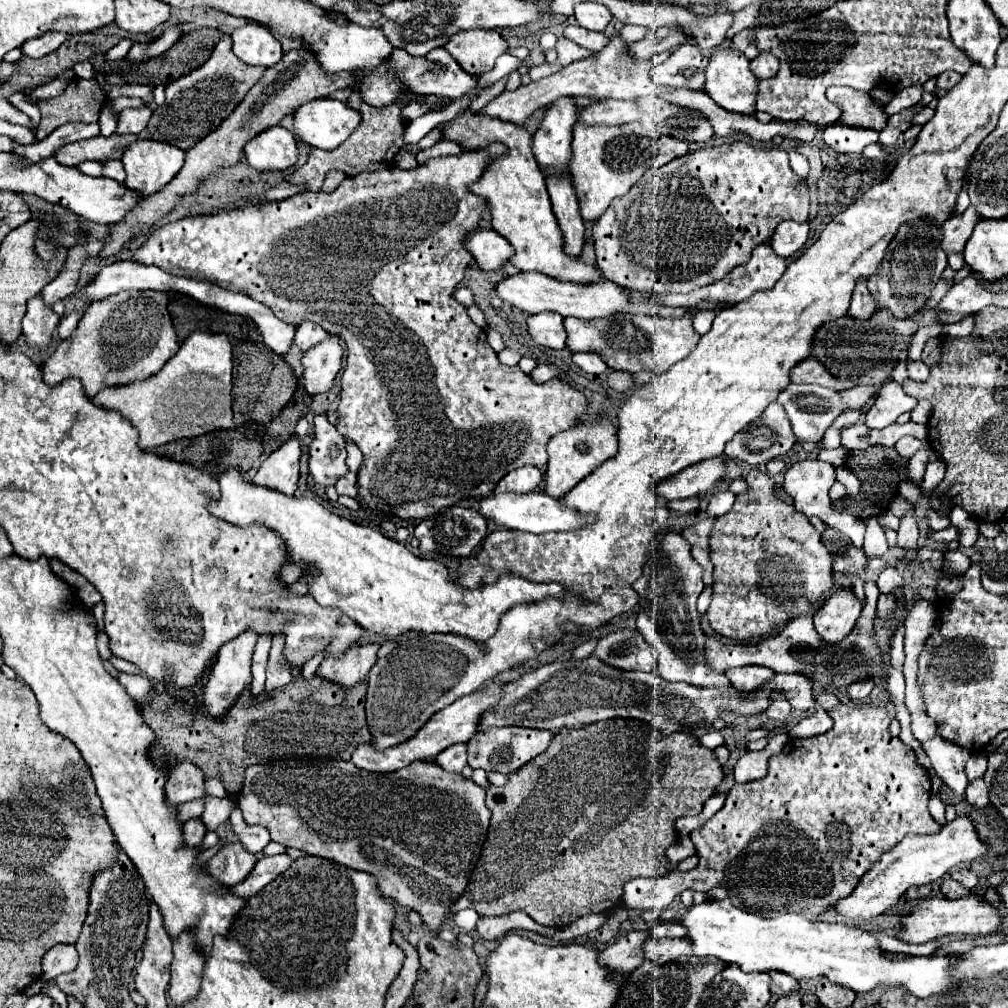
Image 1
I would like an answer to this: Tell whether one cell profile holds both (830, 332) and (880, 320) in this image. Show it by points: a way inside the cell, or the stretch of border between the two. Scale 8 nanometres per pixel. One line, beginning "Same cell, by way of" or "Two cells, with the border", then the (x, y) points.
Same cell, by way of (853, 329)

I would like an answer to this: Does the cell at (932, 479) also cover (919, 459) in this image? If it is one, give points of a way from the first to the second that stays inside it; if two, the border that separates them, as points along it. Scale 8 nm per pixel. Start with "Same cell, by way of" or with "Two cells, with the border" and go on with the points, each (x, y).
Two cells, with the border (918, 486), (922, 483), (923, 475), (925, 474), (928, 465), (928, 460), (932, 458), (932, 456), (934, 456), (935, 454)

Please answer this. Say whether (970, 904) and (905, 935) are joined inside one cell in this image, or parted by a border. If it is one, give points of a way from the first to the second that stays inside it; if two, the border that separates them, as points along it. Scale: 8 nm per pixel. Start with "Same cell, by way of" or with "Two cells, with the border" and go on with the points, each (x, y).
Same cell, by way of (956, 922)

